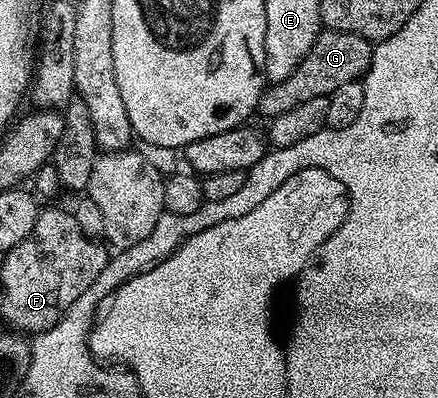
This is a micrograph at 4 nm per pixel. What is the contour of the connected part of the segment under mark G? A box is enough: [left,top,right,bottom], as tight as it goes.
[258,30,372,121]

